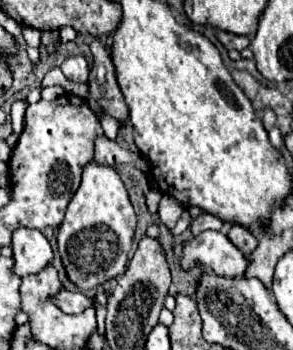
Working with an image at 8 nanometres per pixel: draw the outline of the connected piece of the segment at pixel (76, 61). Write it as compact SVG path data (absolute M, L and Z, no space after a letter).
M68 56L66 60L62 60L60 64L60 70L64 72L64 76L68 80L74 80L74 82L86 82L88 80L88 62L84 56Z

